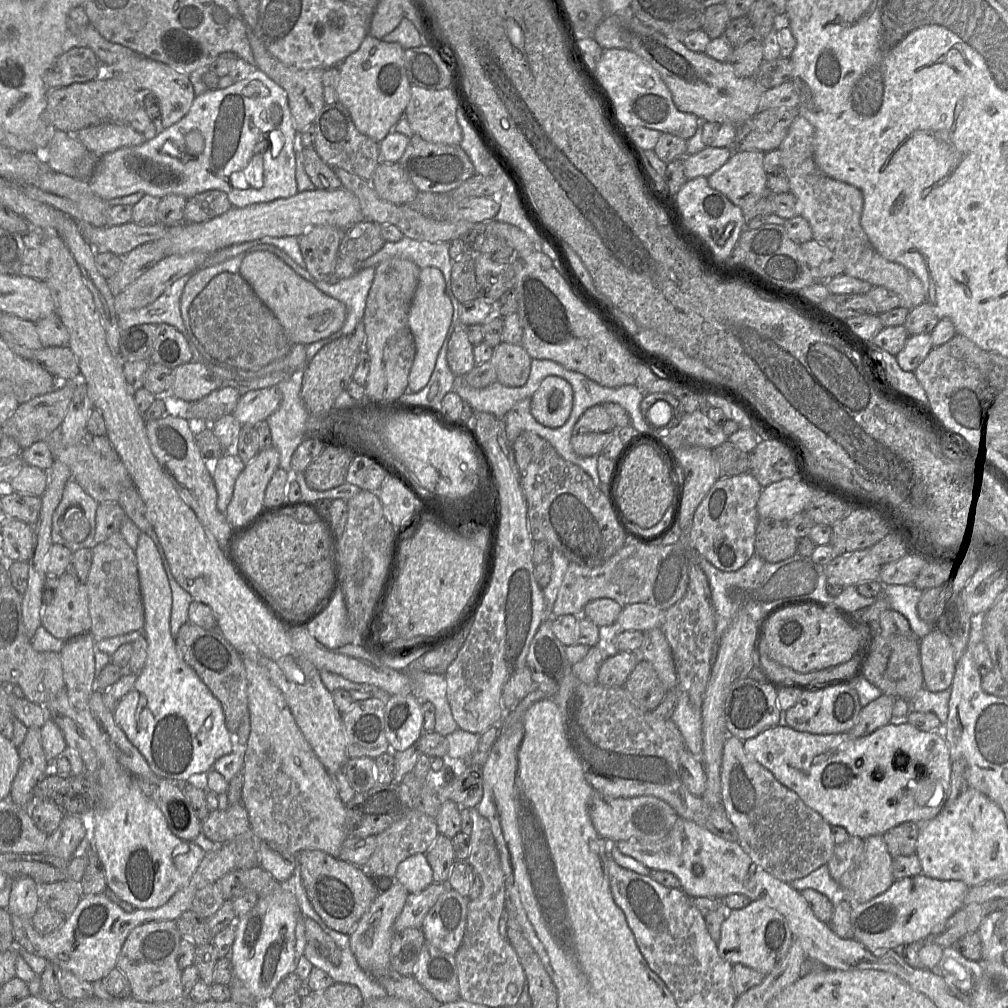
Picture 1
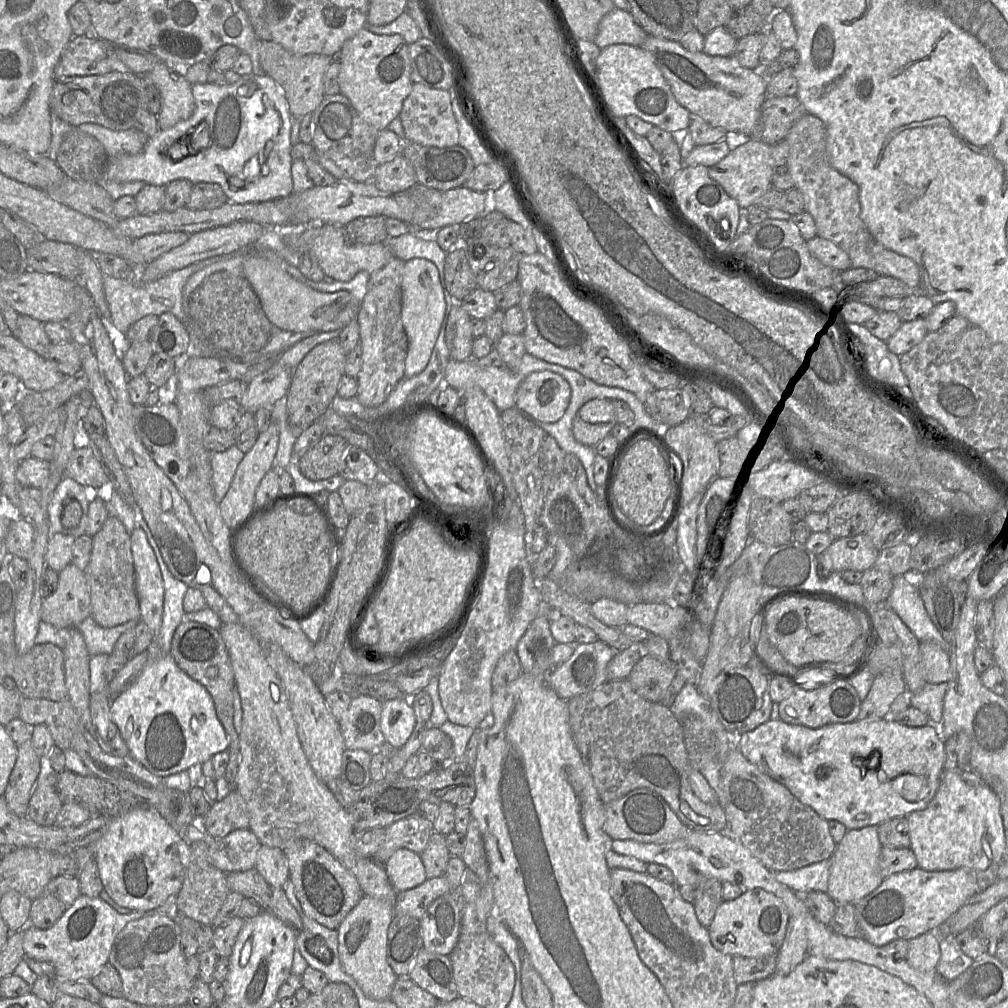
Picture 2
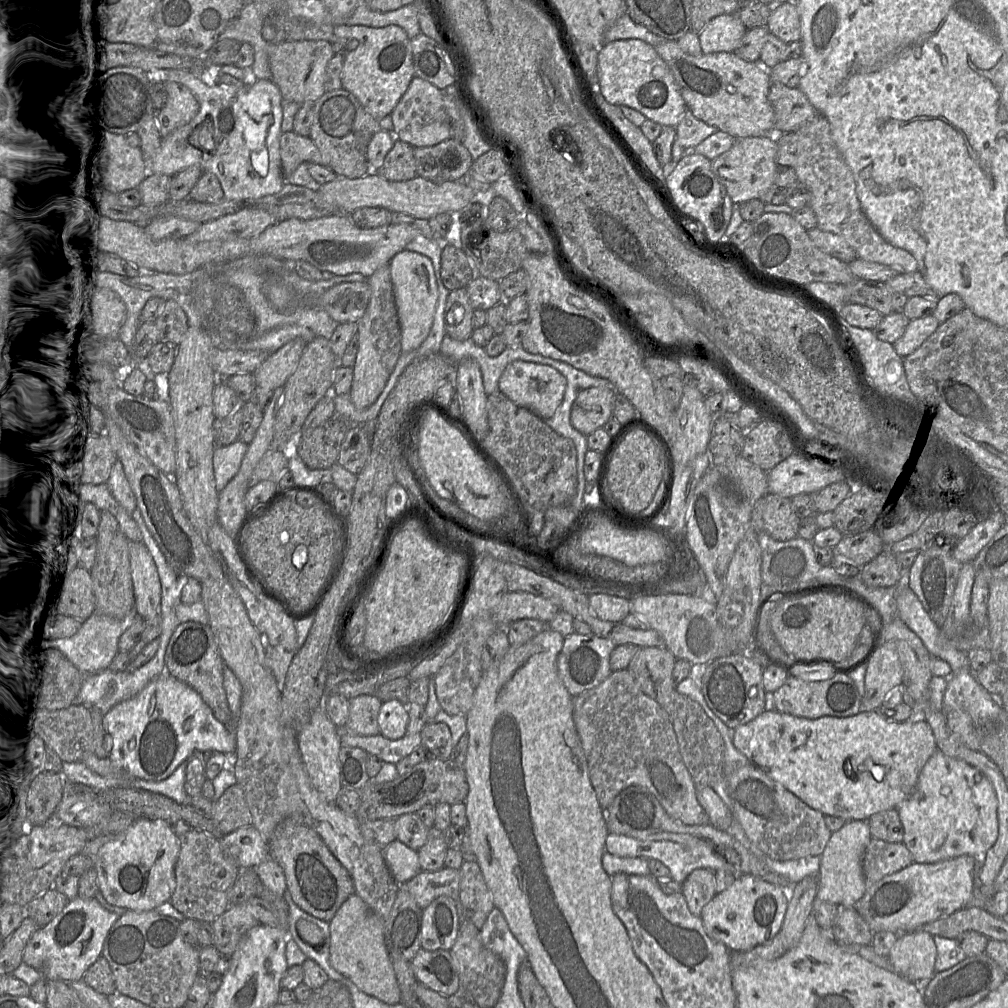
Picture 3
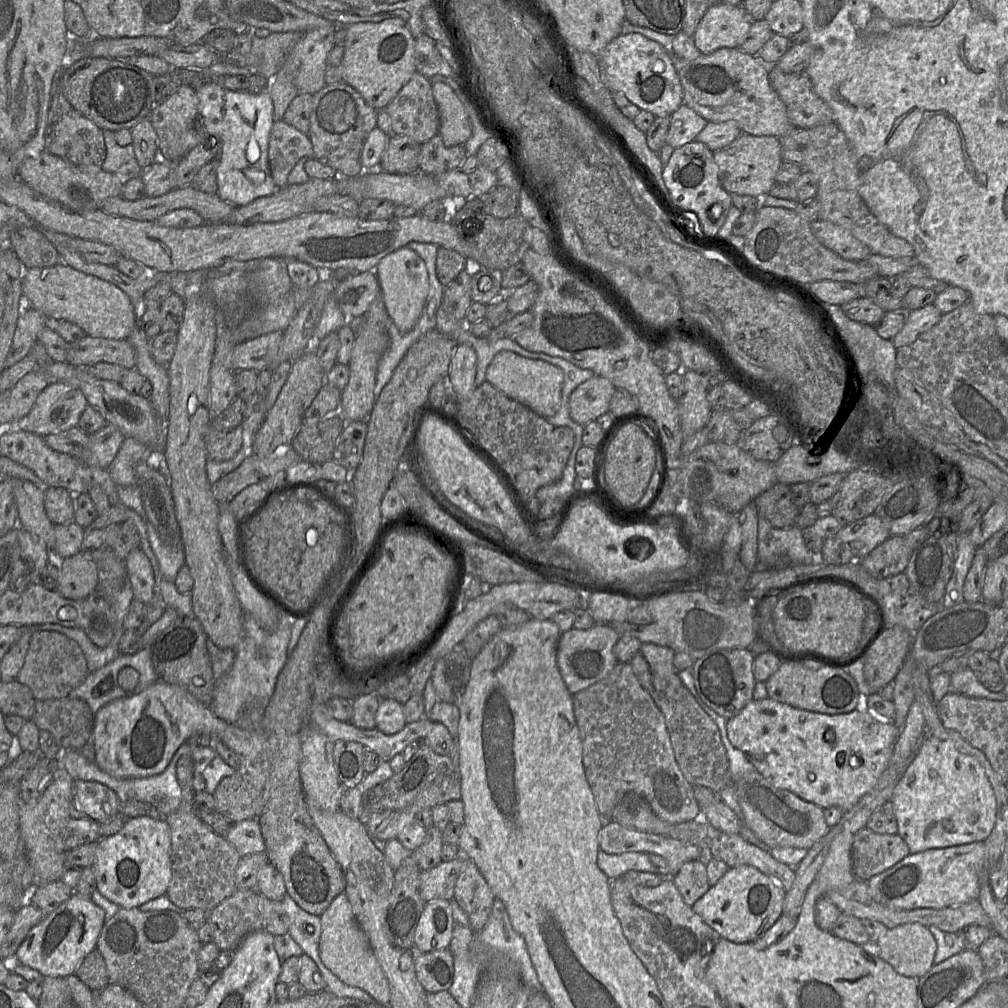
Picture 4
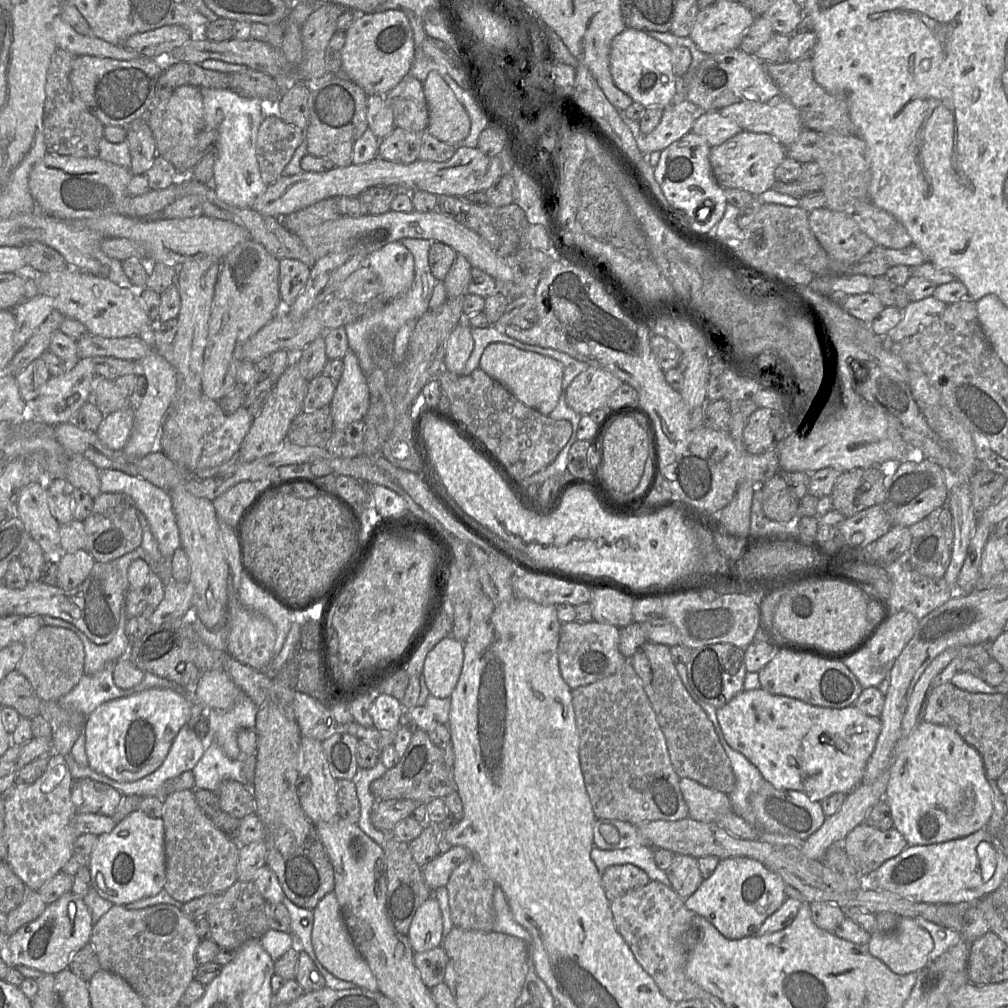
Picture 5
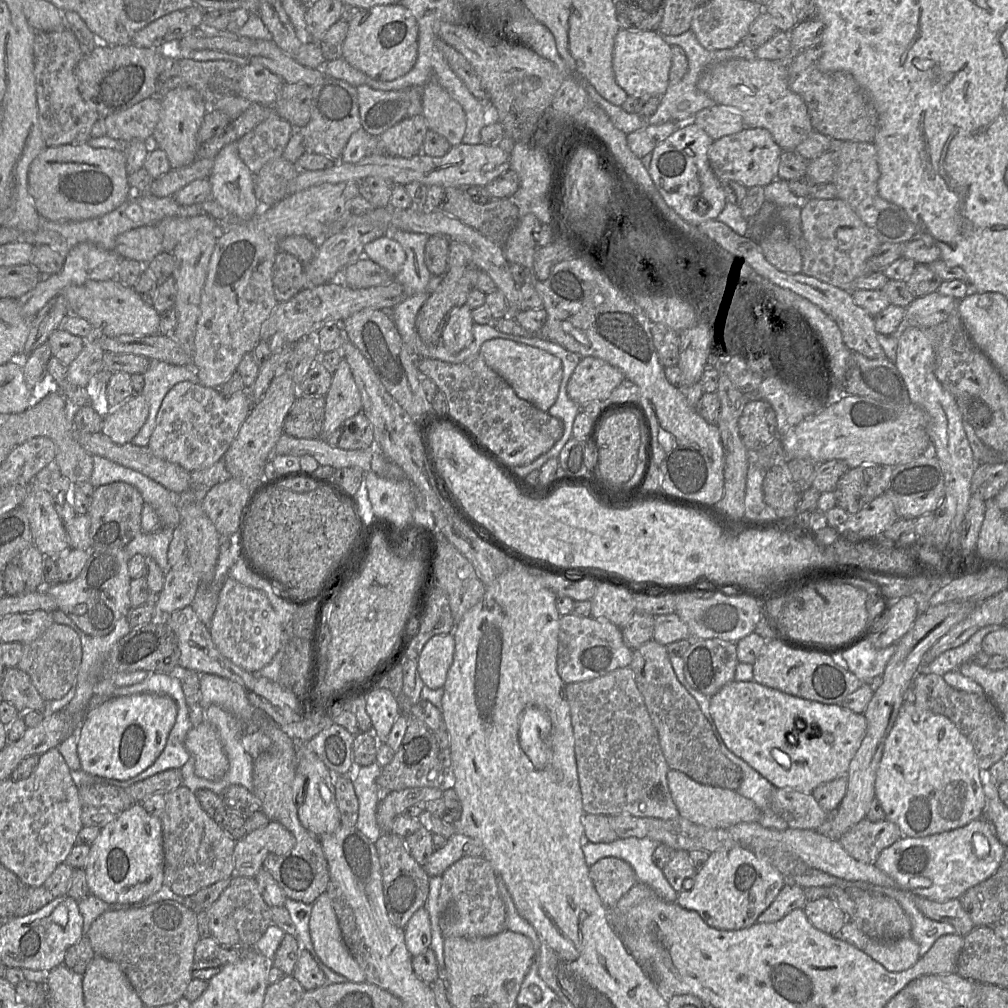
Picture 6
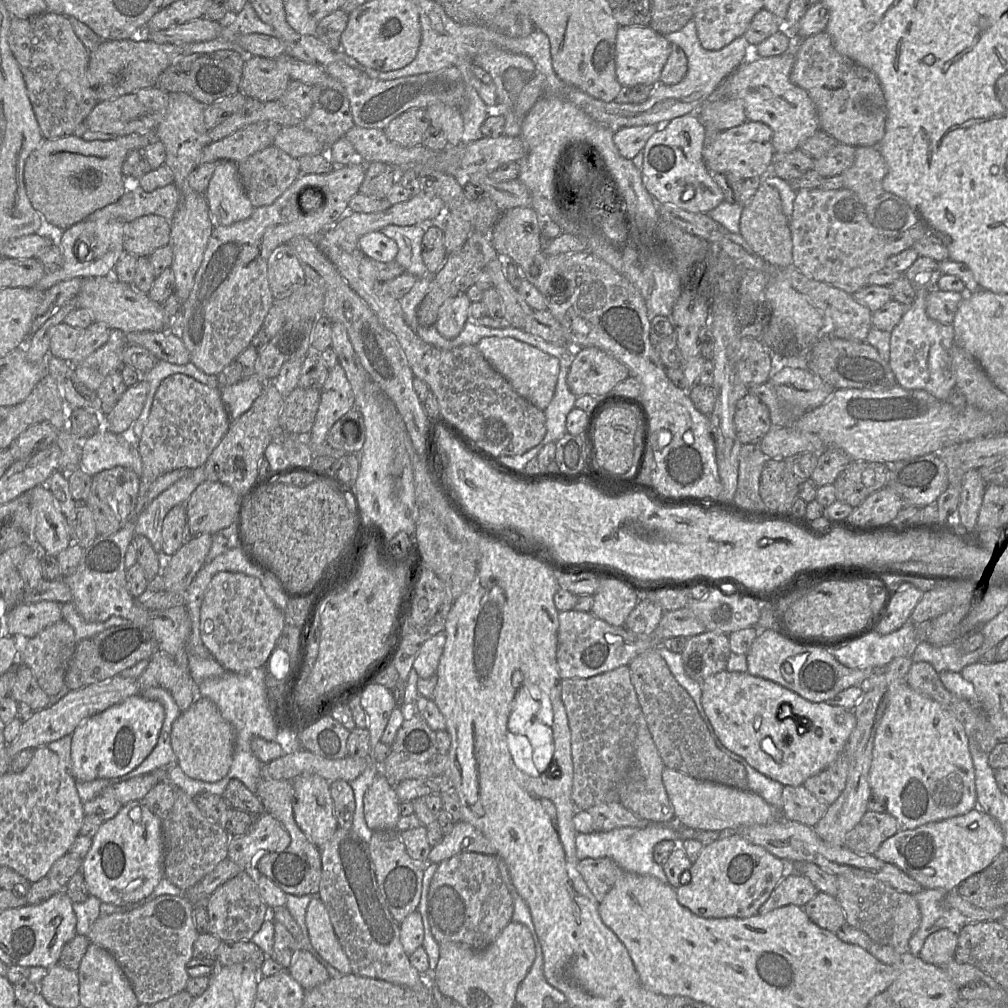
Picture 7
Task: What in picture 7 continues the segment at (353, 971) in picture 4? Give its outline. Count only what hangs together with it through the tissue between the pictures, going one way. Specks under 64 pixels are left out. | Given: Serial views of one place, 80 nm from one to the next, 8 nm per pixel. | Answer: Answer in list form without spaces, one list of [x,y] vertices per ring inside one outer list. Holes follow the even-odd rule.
[[[315,896],[307,907],[306,925],[311,944],[321,957],[343,975],[352,974],[350,961],[335,934],[329,913],[319,896]]]

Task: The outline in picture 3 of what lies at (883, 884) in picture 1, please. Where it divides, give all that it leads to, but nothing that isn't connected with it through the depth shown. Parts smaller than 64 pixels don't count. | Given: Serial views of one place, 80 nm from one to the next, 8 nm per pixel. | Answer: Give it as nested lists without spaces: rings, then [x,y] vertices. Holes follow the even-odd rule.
[[[864,820],[846,821],[841,829],[831,833],[820,856],[815,899],[827,901],[839,907],[855,907],[868,887],[862,871],[862,859],[871,839],[868,822]]]

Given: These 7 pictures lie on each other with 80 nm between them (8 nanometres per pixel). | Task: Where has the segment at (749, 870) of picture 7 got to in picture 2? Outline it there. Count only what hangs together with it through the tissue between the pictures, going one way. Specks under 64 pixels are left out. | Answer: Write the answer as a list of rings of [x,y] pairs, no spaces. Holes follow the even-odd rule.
[[[762,889],[743,892],[738,898],[722,901],[708,927],[712,945],[732,957],[761,958],[776,955],[785,938],[789,914],[781,899]]]

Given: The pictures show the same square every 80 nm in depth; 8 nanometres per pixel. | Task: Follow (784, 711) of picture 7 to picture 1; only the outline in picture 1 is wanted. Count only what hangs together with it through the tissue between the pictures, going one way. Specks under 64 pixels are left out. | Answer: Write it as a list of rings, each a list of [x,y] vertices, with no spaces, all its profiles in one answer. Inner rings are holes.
[[[907,721],[897,724],[889,722],[859,738],[849,733],[811,734],[779,724],[745,740],[743,748],[828,824],[841,826],[850,836],[862,839],[883,835],[903,822],[935,818],[947,805],[951,793],[952,759],[941,731],[920,730]]]

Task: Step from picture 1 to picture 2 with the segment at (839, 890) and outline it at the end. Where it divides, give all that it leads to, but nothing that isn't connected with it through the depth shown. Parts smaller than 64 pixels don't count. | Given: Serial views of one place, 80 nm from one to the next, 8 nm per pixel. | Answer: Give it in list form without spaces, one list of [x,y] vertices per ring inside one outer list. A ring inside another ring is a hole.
[[[823,860],[793,871],[770,871],[773,877],[797,894],[810,891],[826,893],[830,861]]]

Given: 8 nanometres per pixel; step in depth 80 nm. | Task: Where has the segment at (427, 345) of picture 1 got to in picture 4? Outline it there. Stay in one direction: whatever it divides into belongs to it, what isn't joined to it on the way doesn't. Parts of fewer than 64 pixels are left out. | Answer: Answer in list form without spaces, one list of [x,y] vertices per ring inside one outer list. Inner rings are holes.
[[[404,246],[382,258],[374,272],[390,319],[400,332],[410,332],[422,314],[429,293],[425,262],[416,252]]]

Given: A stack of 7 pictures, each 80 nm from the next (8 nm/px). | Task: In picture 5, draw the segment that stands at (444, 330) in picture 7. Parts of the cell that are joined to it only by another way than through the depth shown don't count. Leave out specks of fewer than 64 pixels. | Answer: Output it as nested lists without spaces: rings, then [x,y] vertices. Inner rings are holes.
[[[464,317],[446,342],[444,369],[457,375],[463,375],[463,369],[473,348],[474,340],[471,335],[469,317]]]

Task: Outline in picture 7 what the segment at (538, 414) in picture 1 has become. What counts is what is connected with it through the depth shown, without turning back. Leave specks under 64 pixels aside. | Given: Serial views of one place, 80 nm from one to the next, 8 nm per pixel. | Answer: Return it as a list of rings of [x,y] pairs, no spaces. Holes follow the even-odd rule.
[[[484,337],[476,347],[491,367],[511,385],[518,395],[542,411],[547,408],[554,396],[559,375],[557,358],[509,337]]]

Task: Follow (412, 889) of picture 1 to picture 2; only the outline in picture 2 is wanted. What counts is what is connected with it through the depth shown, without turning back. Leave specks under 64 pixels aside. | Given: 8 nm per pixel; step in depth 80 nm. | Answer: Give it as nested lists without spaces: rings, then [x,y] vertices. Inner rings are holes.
[[[398,849],[385,863],[390,883],[399,893],[415,888],[428,877],[420,854],[409,849]]]

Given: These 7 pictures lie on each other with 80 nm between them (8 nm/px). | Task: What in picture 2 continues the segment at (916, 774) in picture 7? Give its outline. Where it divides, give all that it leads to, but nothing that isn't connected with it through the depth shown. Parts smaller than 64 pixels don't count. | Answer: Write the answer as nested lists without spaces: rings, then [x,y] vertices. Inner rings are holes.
[[[947,767],[940,786],[928,806],[907,817],[910,830],[910,849],[915,853],[918,866],[927,871],[969,869],[978,875],[989,868],[997,868],[1005,861],[1006,836],[1000,809],[1000,800],[992,788],[971,769]]]

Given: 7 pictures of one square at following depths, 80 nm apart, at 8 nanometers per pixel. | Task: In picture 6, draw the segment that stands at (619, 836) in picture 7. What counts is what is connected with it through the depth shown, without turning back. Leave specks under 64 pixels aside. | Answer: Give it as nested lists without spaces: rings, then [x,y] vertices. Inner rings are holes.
[[[618,838],[610,843],[592,843],[585,839],[582,850],[588,866],[605,857],[614,857],[628,863],[638,883],[649,886],[665,901],[676,902],[677,894],[665,878],[662,869],[653,862],[653,853],[659,843],[649,838]]]

